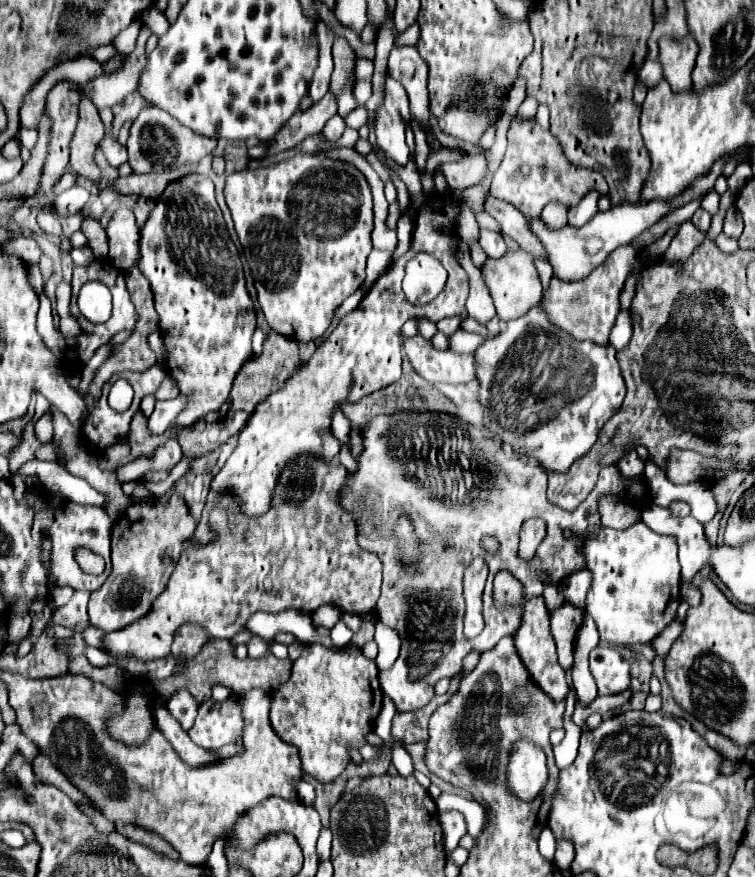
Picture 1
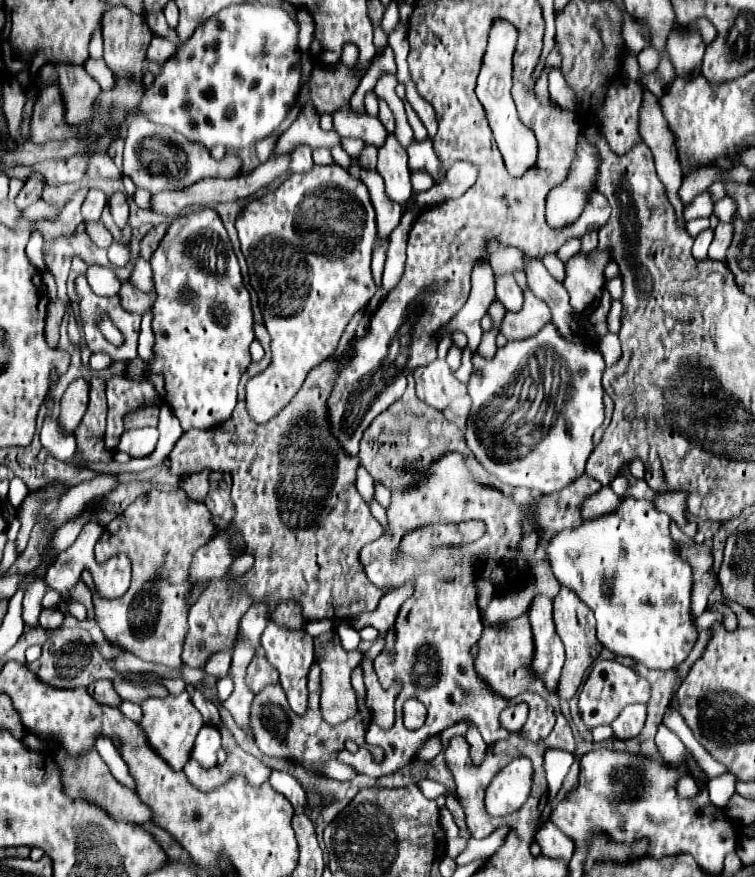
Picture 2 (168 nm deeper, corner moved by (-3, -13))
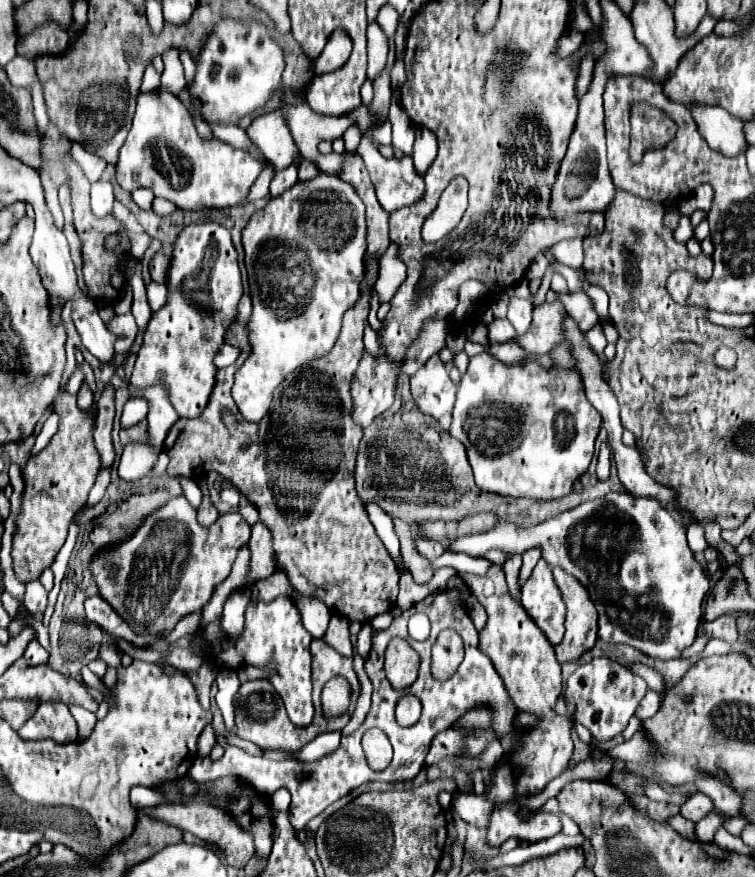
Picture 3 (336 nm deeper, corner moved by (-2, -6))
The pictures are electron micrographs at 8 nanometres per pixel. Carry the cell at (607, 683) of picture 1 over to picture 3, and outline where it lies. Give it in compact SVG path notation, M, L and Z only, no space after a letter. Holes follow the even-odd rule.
M601 656L579 666L569 676L565 700L567 700L567 710L573 716L573 720L589 728L593 738L599 742L599 740L609 740L613 736L619 736L623 732L635 708L639 706L641 698L645 696L645 692L647 692L645 680L633 674L629 666L617 660L611 660L607 656Z

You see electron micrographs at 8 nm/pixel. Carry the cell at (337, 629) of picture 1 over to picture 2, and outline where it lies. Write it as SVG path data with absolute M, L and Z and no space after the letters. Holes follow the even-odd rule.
M342 623L338 625L338 635L340 635L340 641L346 649L356 649L358 643L360 643L360 633L350 625L350 623Z

